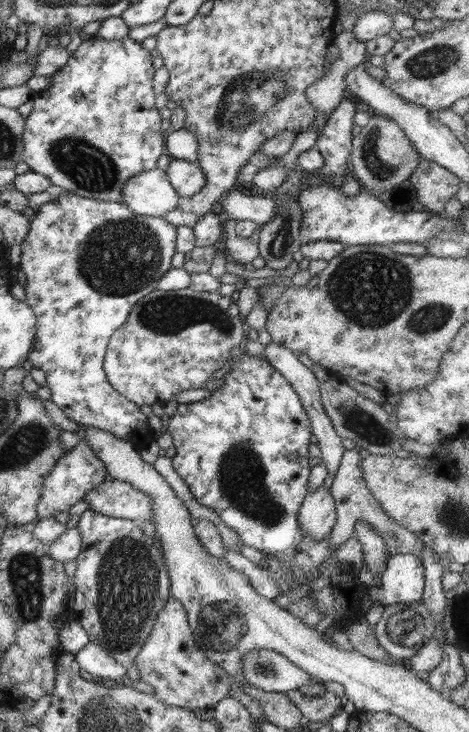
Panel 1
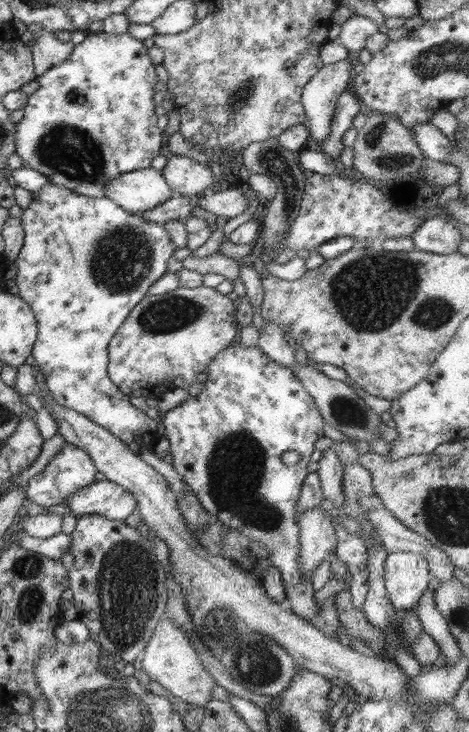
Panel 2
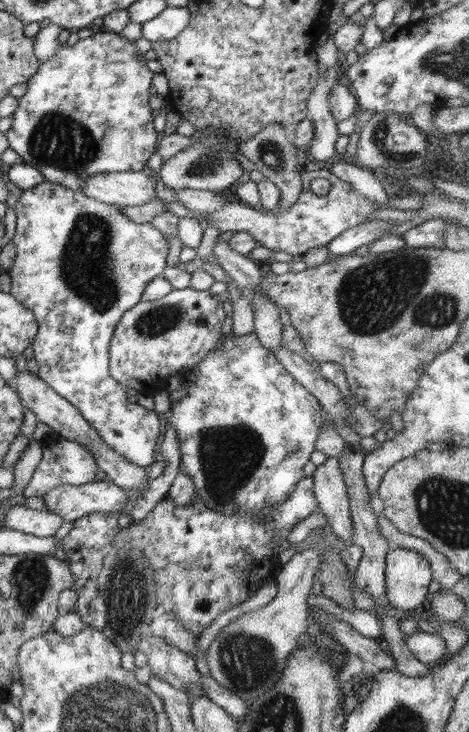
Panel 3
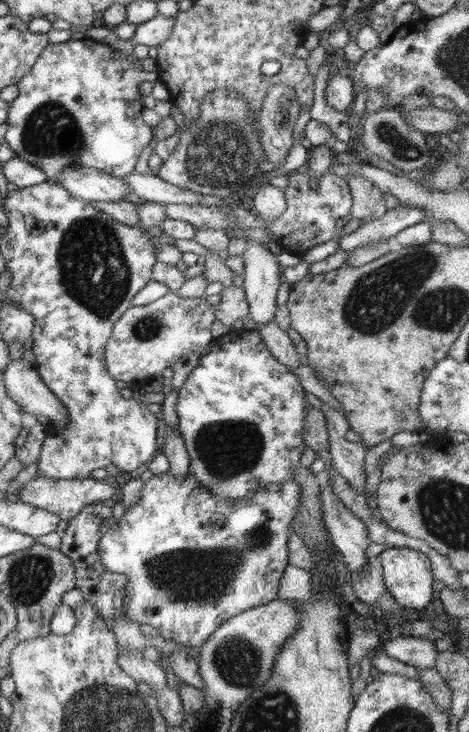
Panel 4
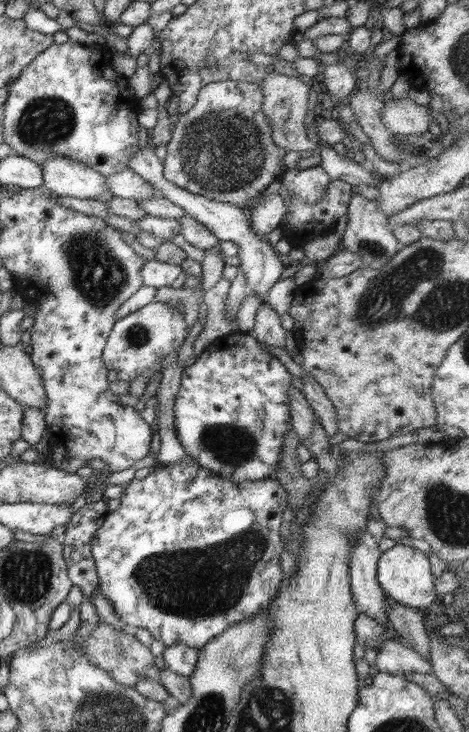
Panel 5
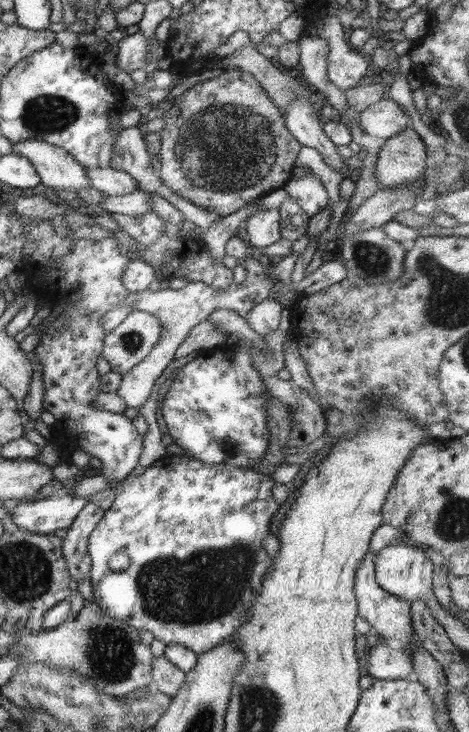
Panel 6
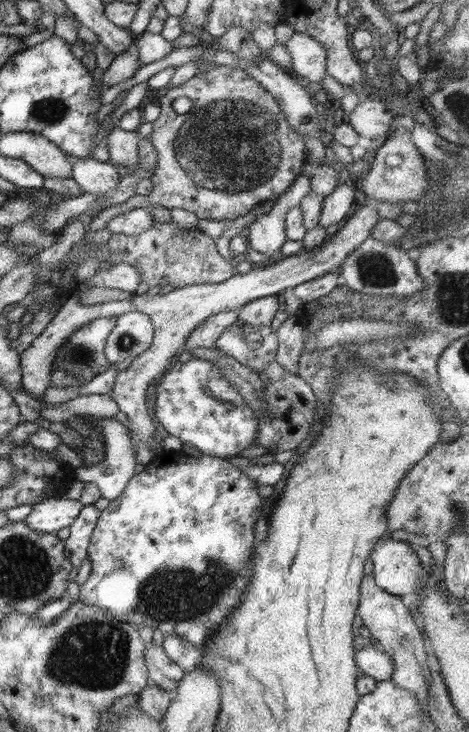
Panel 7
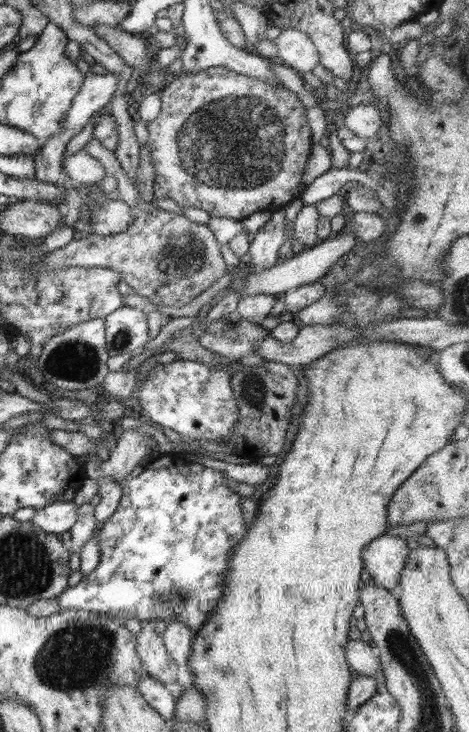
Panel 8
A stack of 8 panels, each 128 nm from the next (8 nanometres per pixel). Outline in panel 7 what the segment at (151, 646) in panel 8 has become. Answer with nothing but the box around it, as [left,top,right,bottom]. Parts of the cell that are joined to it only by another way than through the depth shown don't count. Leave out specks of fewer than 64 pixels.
[144,641,184,693]

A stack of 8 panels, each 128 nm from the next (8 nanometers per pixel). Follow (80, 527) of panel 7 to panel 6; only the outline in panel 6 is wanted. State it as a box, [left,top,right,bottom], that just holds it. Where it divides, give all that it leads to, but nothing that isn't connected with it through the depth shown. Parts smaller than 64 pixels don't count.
[62,502,104,581]

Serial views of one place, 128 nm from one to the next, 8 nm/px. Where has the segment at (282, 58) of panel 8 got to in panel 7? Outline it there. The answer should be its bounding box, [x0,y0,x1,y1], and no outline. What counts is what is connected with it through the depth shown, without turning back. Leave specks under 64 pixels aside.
[283,33,326,89]

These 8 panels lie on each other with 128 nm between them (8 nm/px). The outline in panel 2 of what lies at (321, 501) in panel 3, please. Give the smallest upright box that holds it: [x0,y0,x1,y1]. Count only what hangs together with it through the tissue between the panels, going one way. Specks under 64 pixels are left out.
[318,450,344,508]

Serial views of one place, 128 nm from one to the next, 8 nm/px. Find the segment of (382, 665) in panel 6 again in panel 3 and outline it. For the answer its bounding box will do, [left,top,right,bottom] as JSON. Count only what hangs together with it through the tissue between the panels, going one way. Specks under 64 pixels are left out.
[405,630,447,666]

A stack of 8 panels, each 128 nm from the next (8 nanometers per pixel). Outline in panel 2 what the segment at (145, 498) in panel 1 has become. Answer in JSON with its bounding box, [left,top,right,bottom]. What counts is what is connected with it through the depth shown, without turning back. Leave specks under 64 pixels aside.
[64,480,137,521]

